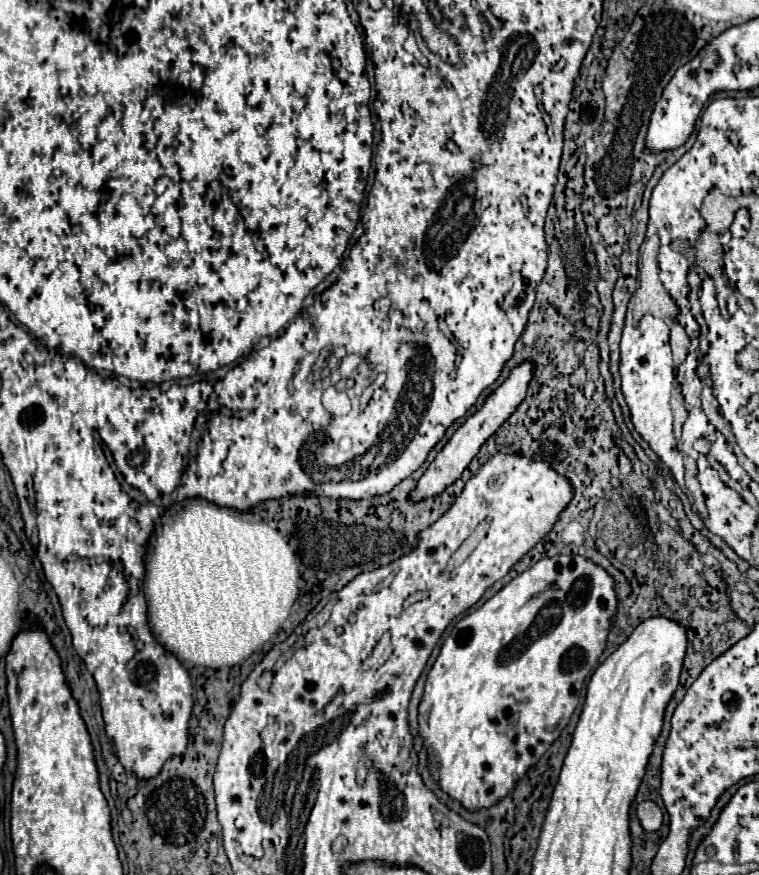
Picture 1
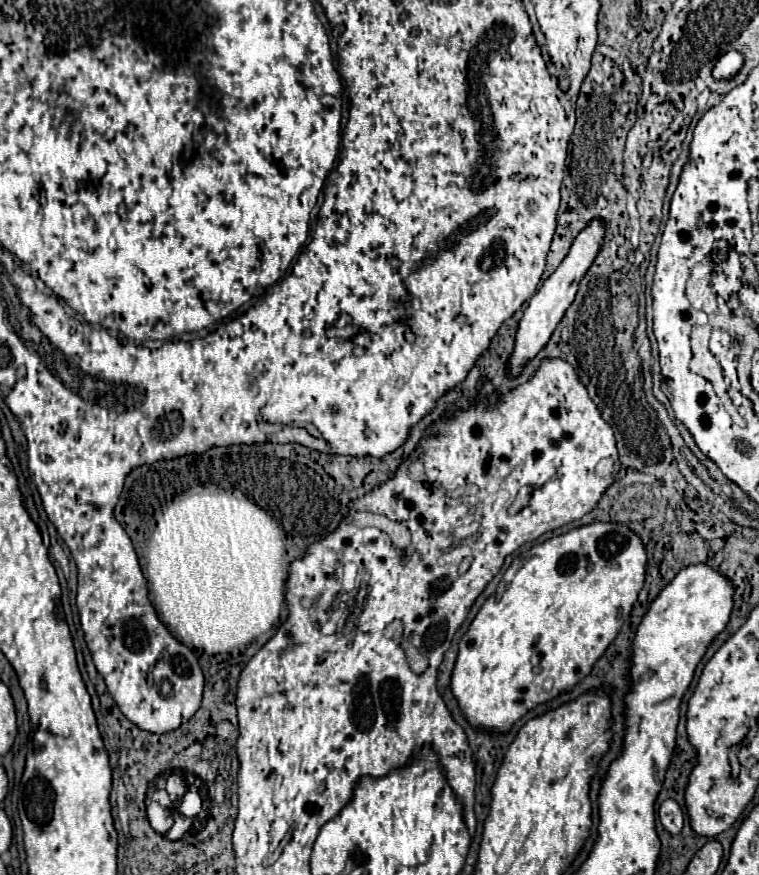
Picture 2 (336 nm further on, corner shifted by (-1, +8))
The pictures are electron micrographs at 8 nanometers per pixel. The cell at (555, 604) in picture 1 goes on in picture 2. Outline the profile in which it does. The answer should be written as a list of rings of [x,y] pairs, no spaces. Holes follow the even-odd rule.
[[[594,522],[588,526],[580,526],[574,528],[562,536],[554,536],[542,544],[532,546],[528,552],[520,554],[518,558],[514,558],[512,566],[504,572],[496,592],[484,602],[484,606],[478,610],[476,618],[472,620],[472,624],[468,626],[468,632],[462,636],[460,644],[458,644],[458,658],[452,670],[452,694],[460,706],[462,716],[466,716],[466,720],[470,720],[470,724],[474,724],[474,728],[494,728],[494,732],[510,732],[510,728],[524,716],[528,714],[532,708],[546,704],[548,700],[554,700],[556,696],[560,696],[562,692],[570,692],[576,688],[576,684],[586,678],[592,670],[592,666],[596,664],[596,660],[604,654],[604,650],[608,648],[608,644],[616,638],[618,630],[622,628],[624,620],[630,616],[630,610],[638,598],[638,592],[644,584],[646,578],[646,552],[644,546],[640,542],[640,538],[630,532],[626,526],[622,524],[604,524],[604,522]],[[552,680],[554,686],[552,690],[544,690],[544,682]]]

